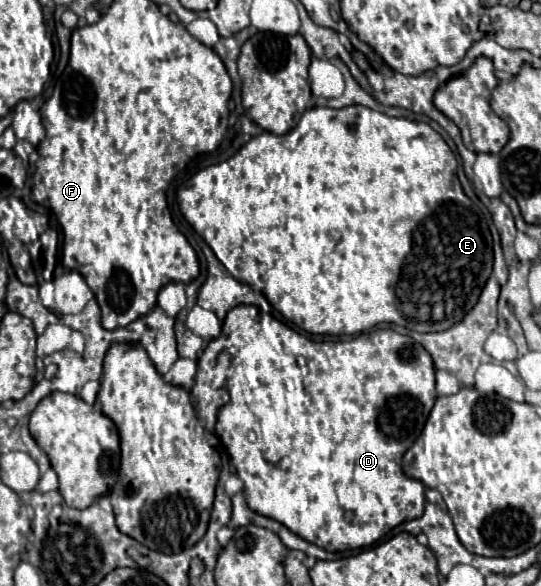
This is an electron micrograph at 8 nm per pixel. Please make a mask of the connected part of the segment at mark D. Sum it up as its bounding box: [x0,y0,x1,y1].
[191,305,437,551]

